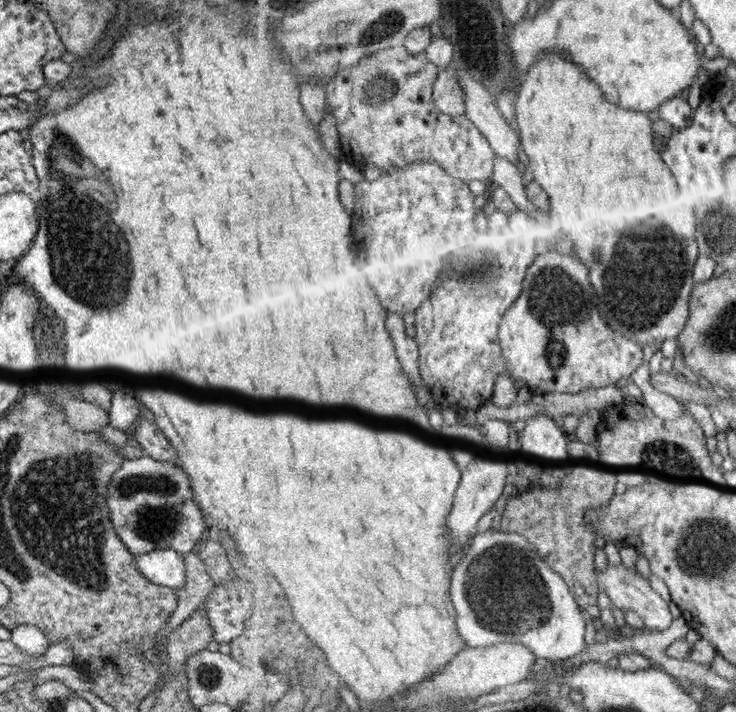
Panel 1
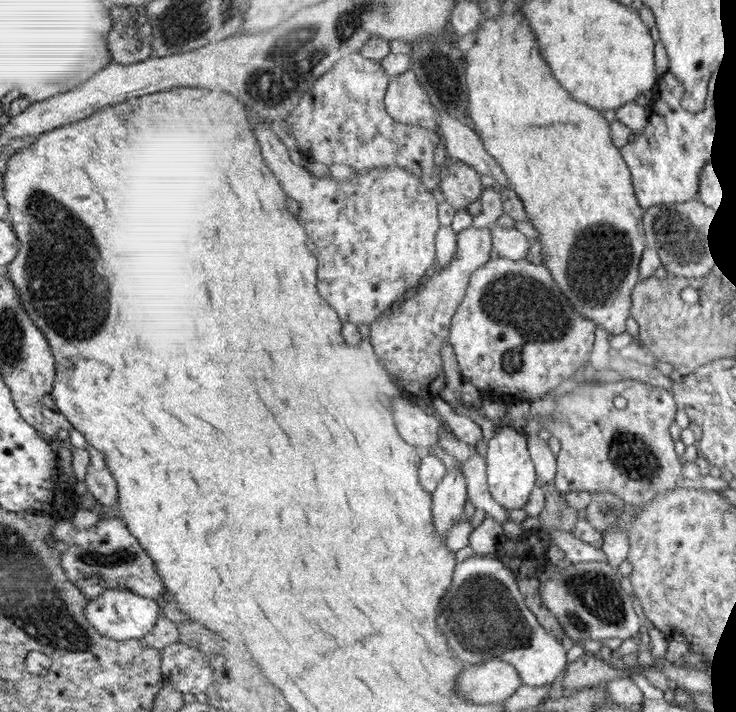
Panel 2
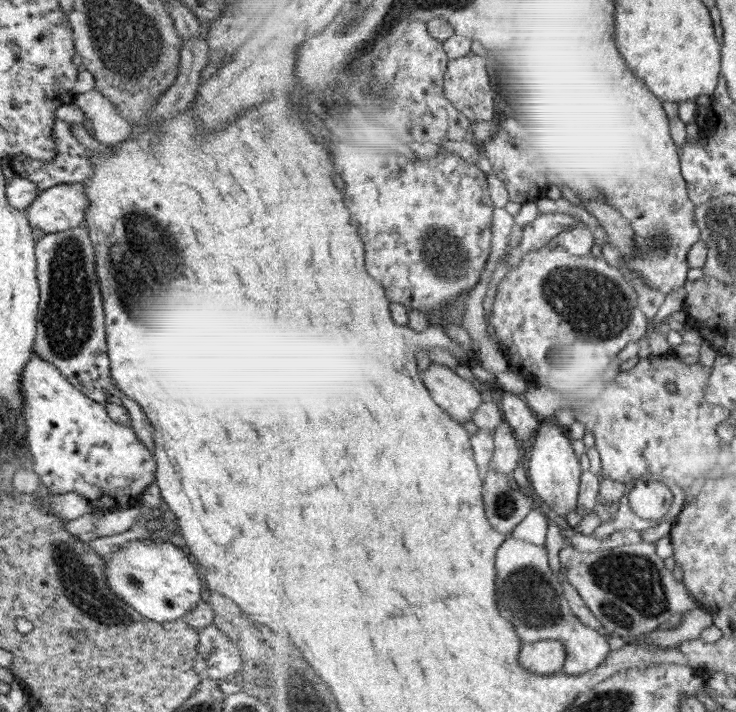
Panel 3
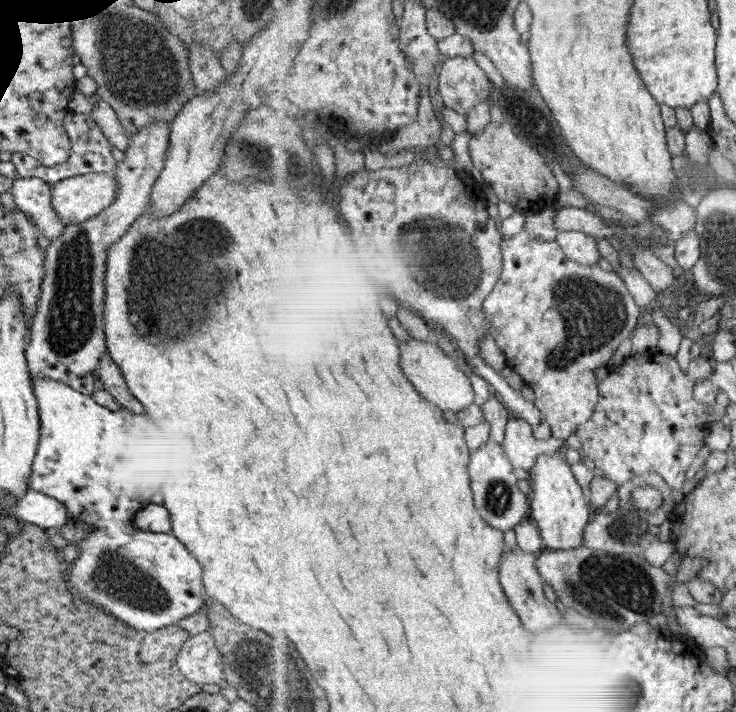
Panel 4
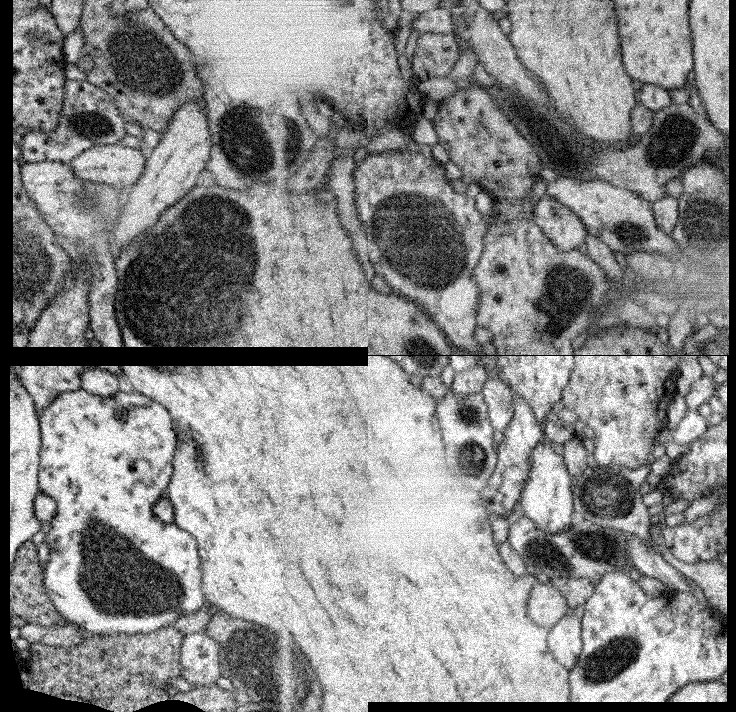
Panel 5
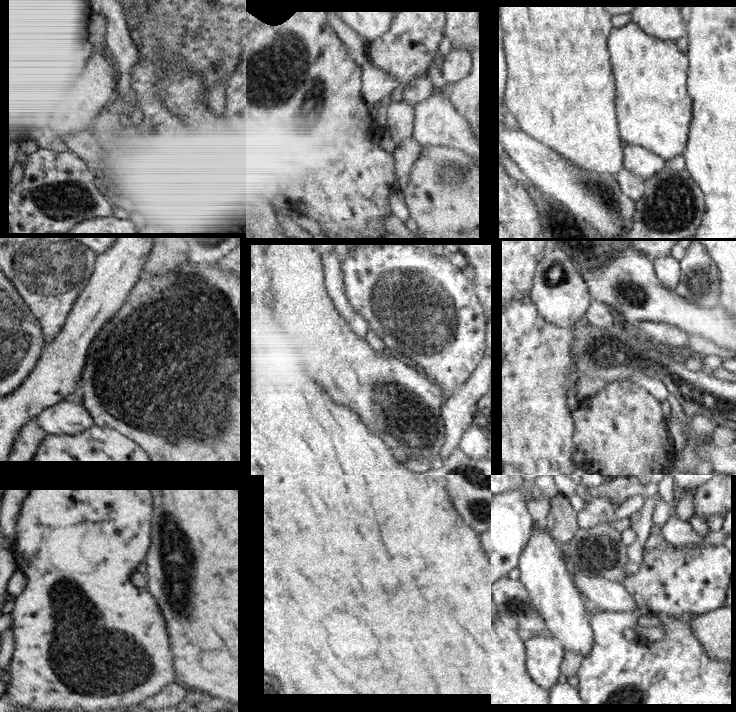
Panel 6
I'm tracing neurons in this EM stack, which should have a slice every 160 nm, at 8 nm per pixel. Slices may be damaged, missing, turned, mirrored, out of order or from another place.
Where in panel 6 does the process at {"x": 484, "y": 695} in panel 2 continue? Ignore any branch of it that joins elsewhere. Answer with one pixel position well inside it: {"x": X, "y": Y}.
{"x": 546, "y": 657}

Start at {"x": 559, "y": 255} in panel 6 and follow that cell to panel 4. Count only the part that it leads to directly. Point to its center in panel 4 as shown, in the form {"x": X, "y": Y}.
{"x": 580, "y": 247}

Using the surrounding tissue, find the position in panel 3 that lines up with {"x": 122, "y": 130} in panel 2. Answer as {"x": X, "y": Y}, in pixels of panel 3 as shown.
{"x": 184, "y": 104}

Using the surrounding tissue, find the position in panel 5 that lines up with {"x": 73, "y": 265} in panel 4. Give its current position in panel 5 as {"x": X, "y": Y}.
{"x": 74, "y": 242}

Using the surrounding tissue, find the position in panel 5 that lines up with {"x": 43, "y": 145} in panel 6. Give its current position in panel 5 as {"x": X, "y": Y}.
{"x": 66, "y": 72}

